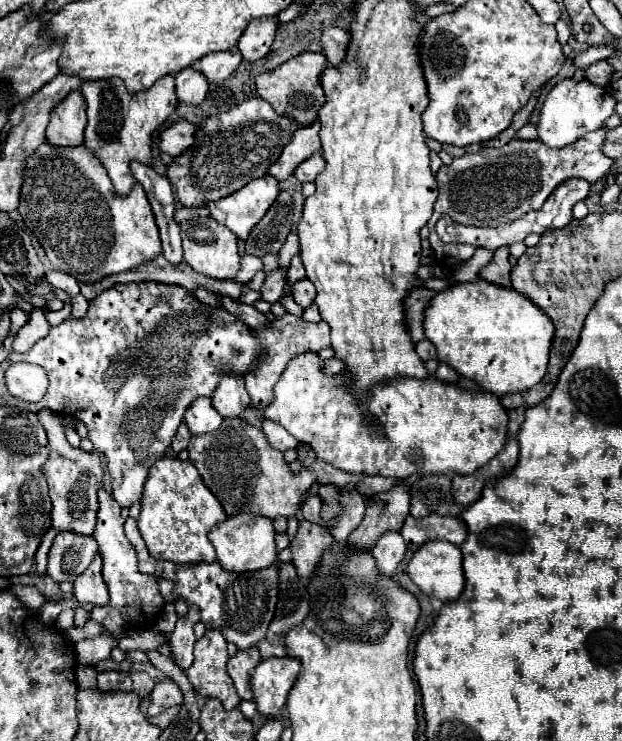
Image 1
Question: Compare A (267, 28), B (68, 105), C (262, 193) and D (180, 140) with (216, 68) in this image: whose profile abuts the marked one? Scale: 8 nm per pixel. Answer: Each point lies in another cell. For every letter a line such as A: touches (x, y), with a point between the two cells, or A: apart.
A: touches (240, 52)
B: apart
C: apart
D: apart

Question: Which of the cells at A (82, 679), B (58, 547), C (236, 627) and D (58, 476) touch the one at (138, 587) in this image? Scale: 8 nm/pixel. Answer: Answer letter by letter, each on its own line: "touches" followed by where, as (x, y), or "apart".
A: touches (86, 665)
B: touches (96, 545)
C: touches (136, 552)
D: touches (98, 511)

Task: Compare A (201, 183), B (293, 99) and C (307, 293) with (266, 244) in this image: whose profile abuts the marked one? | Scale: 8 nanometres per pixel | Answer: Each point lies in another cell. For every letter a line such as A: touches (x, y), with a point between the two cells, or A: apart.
A: apart
B: apart
C: apart

